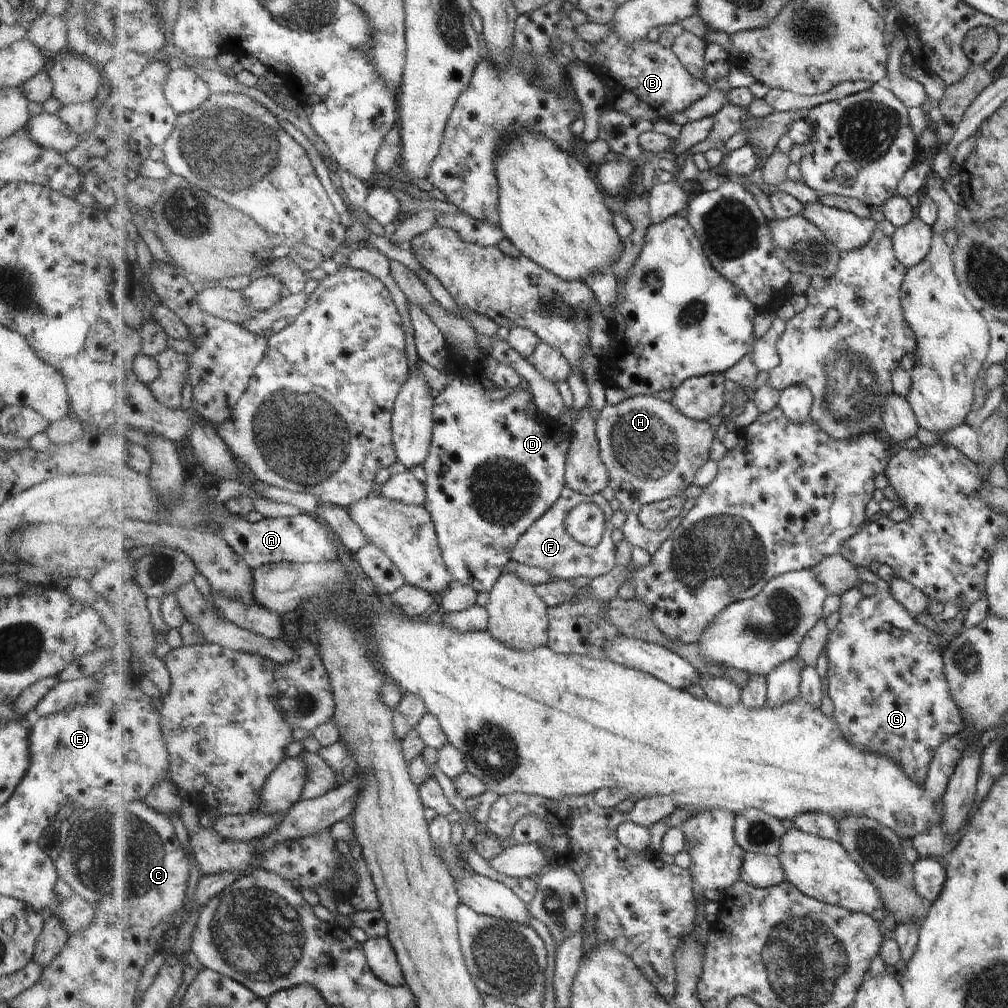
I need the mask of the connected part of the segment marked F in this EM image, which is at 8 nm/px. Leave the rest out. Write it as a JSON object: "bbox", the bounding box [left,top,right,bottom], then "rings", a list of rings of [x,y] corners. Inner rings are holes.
{"bbox":[512,487,617,580],"rings":[[[566,487],[562,492],[562,498],[558,500],[550,511],[547,511],[535,524],[529,528],[525,535],[518,540],[517,546],[513,551],[512,558],[521,565],[537,566],[545,569],[555,579],[573,580],[579,576],[587,576],[590,579],[605,576],[613,570],[617,564],[617,546],[611,538],[615,528],[614,511],[609,504],[609,500],[603,494],[597,493],[591,496],[582,495],[571,488]],[[583,503],[593,503],[601,507],[606,514],[606,532],[602,542],[596,547],[590,547],[577,542],[567,530],[566,522],[569,513]]]}

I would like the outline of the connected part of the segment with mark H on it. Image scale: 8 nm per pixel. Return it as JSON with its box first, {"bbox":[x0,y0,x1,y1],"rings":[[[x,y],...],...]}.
{"bbox":[596,396,731,556],"rings":[[[636,396],[627,398],[616,405],[604,405],[597,418],[596,435],[600,444],[600,455],[608,468],[610,476],[609,487],[614,490],[615,498],[620,502],[621,510],[625,511],[628,519],[622,528],[624,537],[634,546],[646,550],[653,556],[671,538],[679,528],[683,514],[673,518],[662,531],[647,530],[639,520],[639,510],[645,504],[667,500],[673,496],[683,496],[689,486],[695,484],[697,472],[705,466],[711,458],[711,444],[715,438],[717,428],[723,424],[731,423],[731,417],[715,415],[709,420],[693,420],[681,412],[671,401],[663,401],[651,396]]]}

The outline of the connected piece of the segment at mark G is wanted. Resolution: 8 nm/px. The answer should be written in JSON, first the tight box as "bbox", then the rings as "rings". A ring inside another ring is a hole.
{"bbox":[826,567,962,787],"rings":[[[858,567],[858,573],[860,582],[875,584],[876,593],[867,598],[857,585],[840,596],[840,620],[830,631],[826,646],[827,693],[834,702],[834,717],[849,743],[862,751],[875,751],[891,757],[906,772],[910,782],[921,787],[936,748],[944,740],[962,732],[961,713],[941,672],[942,654],[933,631],[913,622],[907,609],[892,593],[889,581],[871,572],[869,567]]]}

